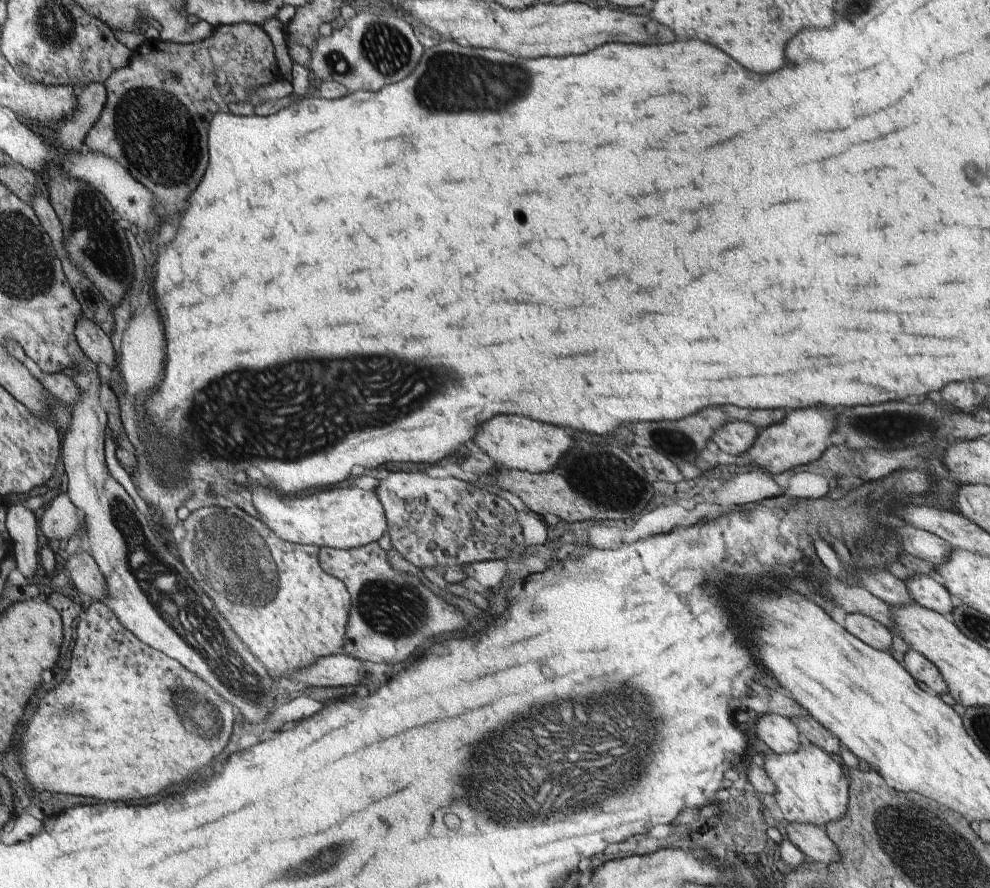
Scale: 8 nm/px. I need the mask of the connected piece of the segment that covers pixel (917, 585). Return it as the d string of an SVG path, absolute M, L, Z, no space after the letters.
M915 575L904 581L904 585L919 606L942 615L949 615L953 611L951 595L934 575Z

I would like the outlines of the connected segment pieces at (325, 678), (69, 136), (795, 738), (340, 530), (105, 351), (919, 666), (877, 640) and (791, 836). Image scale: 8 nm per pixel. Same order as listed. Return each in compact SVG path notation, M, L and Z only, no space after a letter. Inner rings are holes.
M338 654L317 661L312 669L291 673L289 676L313 687L348 686L348 684L358 684L360 672L364 672L363 666L364 662L360 659Z
M91 83L77 92L77 109L72 116L66 117L60 122L63 127L57 136L56 146L62 150L80 151L84 148L85 136L92 125L99 119L102 109L107 101L107 90L103 83Z
M766 713L757 718L751 733L775 754L792 753L802 742L791 720L775 713Z
M256 486L256 488L252 488L250 490L250 500L252 500L252 504L256 506L256 511L260 514L260 519L263 519L263 522L267 524L270 530L274 531L279 538L286 540L286 542L292 542L296 544L303 545L316 545L319 547L332 547L335 549L351 549L359 546L366 546L367 544L371 544L372 542L380 540L384 534L388 531L387 518L384 513L384 508L382 504L380 504L380 500L378 496L376 496L375 490L370 490L365 492L364 490L360 490L360 488L330 488L330 490L324 490L324 492L314 492L314 494L306 494L306 496L289 496L286 498L284 494L278 494L278 492L272 492L272 490L266 490L268 494L262 494L264 492L264 486Z
M83 317L77 322L75 335L86 358L94 365L104 364L115 374L119 374L116 365L116 352L111 338L102 331L102 328Z
M909 649L904 656L905 670L918 682L928 686L928 690L935 695L948 693L940 672L921 653Z
M848 613L844 618L844 629L875 650L891 650L894 634L871 617L861 613Z
M792 822L787 827L788 841L792 842L808 860L828 867L841 860L838 848L827 836L824 827Z

